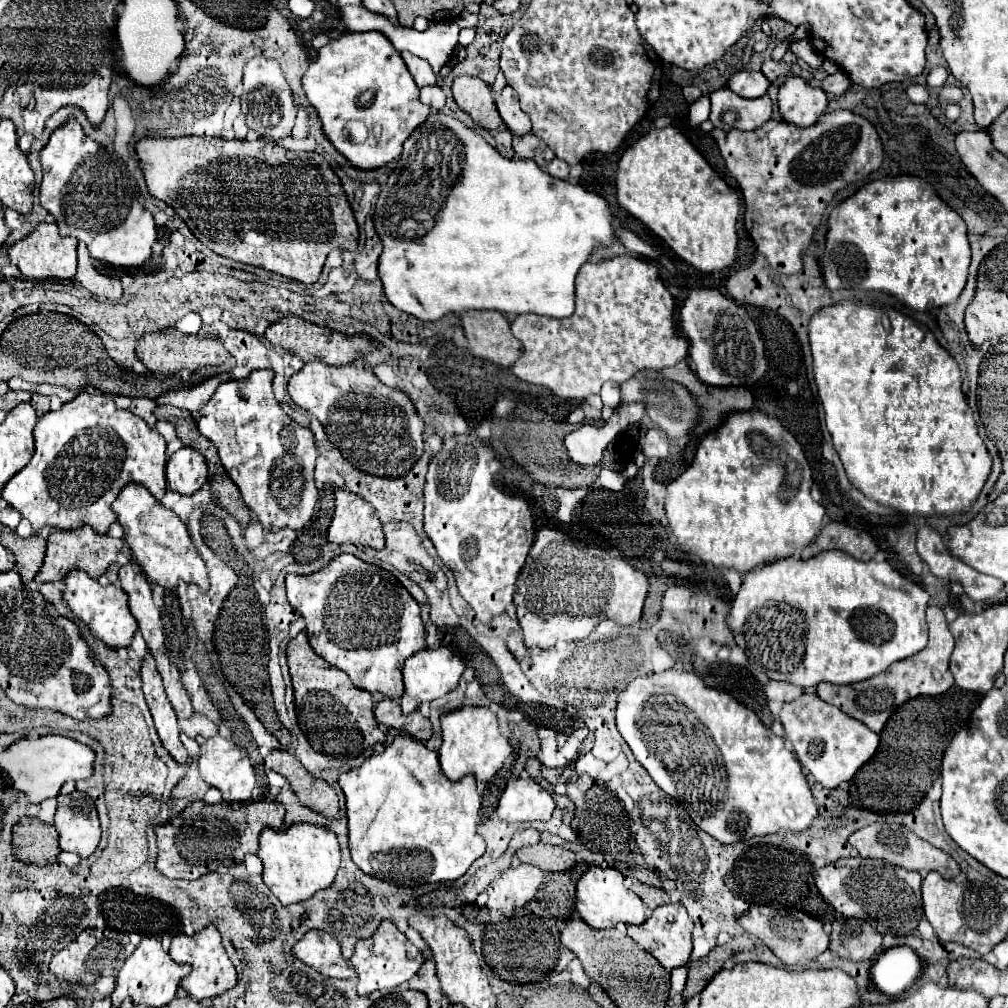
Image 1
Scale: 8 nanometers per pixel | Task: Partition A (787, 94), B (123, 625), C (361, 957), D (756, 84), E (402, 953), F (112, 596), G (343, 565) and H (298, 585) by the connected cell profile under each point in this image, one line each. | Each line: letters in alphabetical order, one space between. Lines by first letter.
A
B F
C E
D
G H

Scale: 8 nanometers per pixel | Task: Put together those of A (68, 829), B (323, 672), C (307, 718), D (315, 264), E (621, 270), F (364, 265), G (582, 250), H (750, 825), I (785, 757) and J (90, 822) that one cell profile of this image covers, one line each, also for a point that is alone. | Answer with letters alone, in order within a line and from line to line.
A J
B C
D
E
F
G
H I

